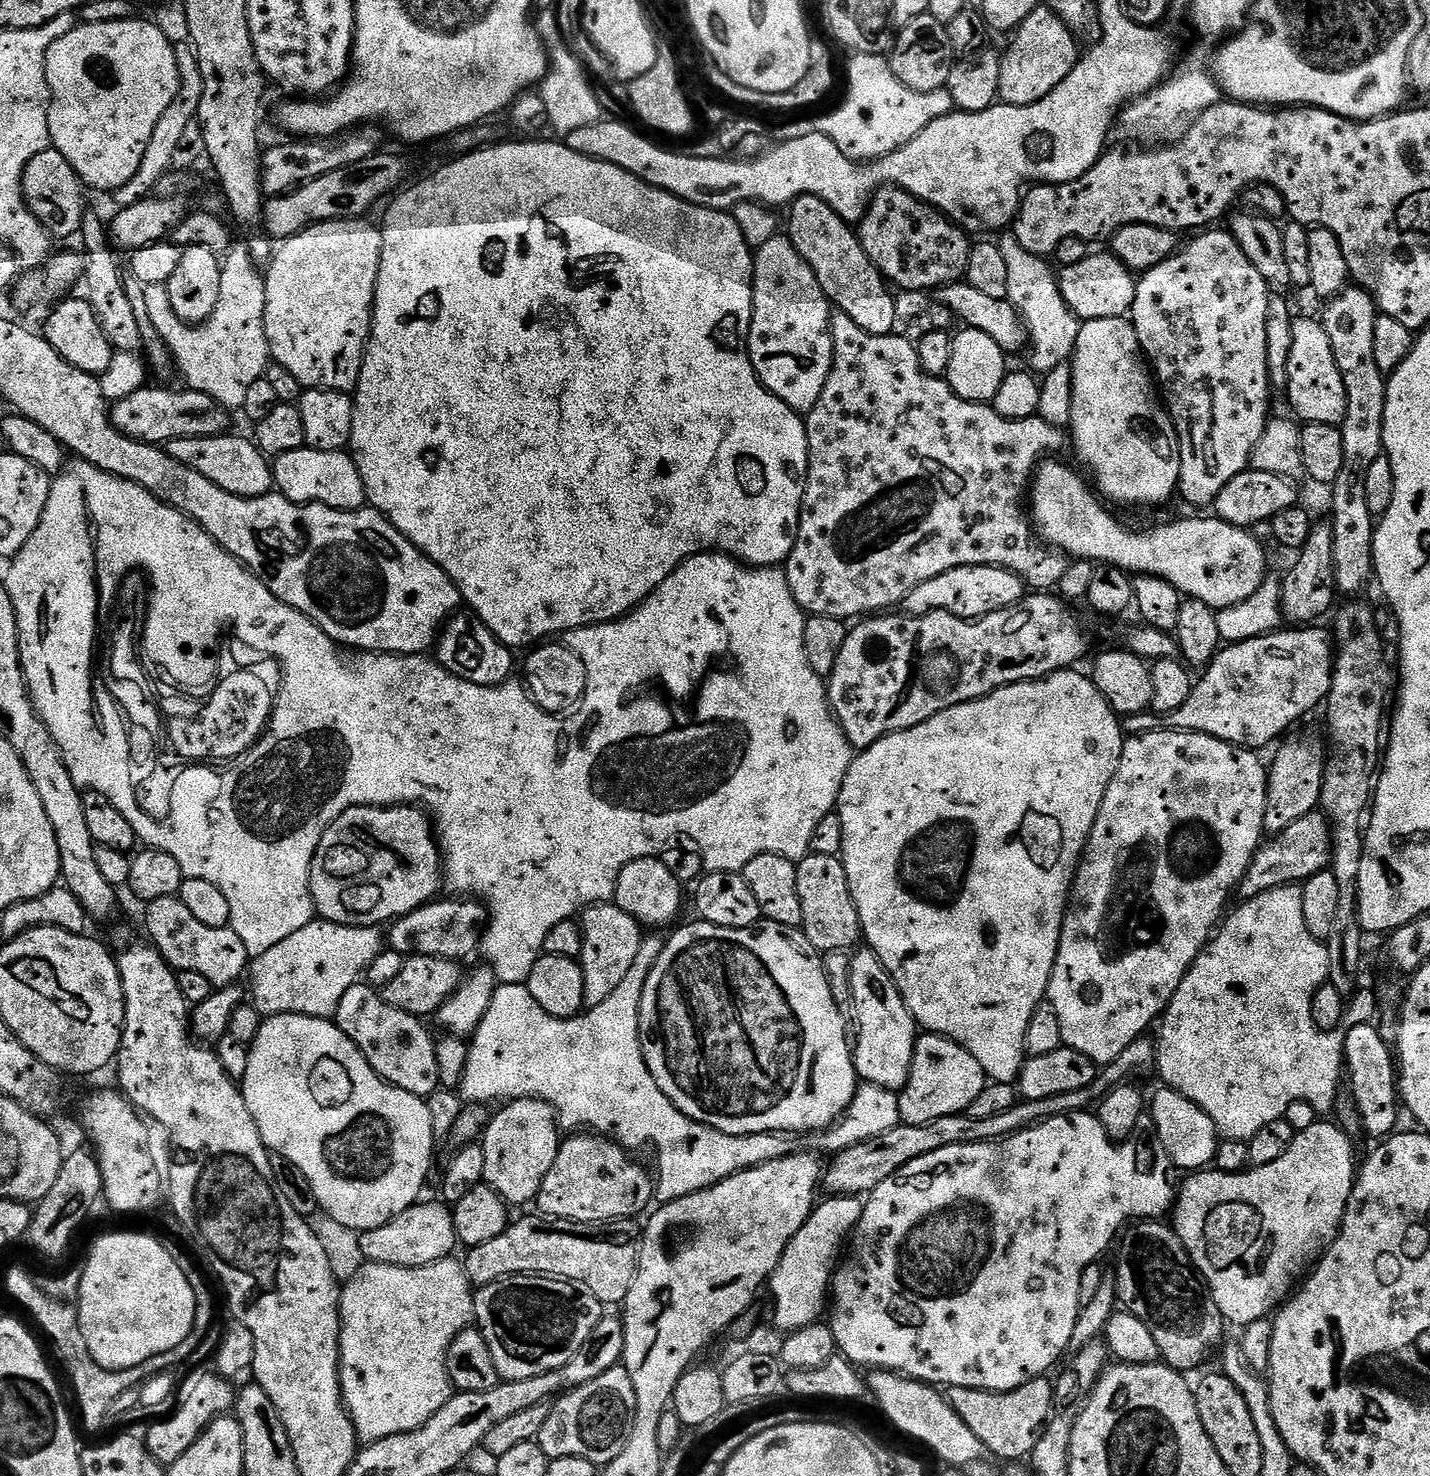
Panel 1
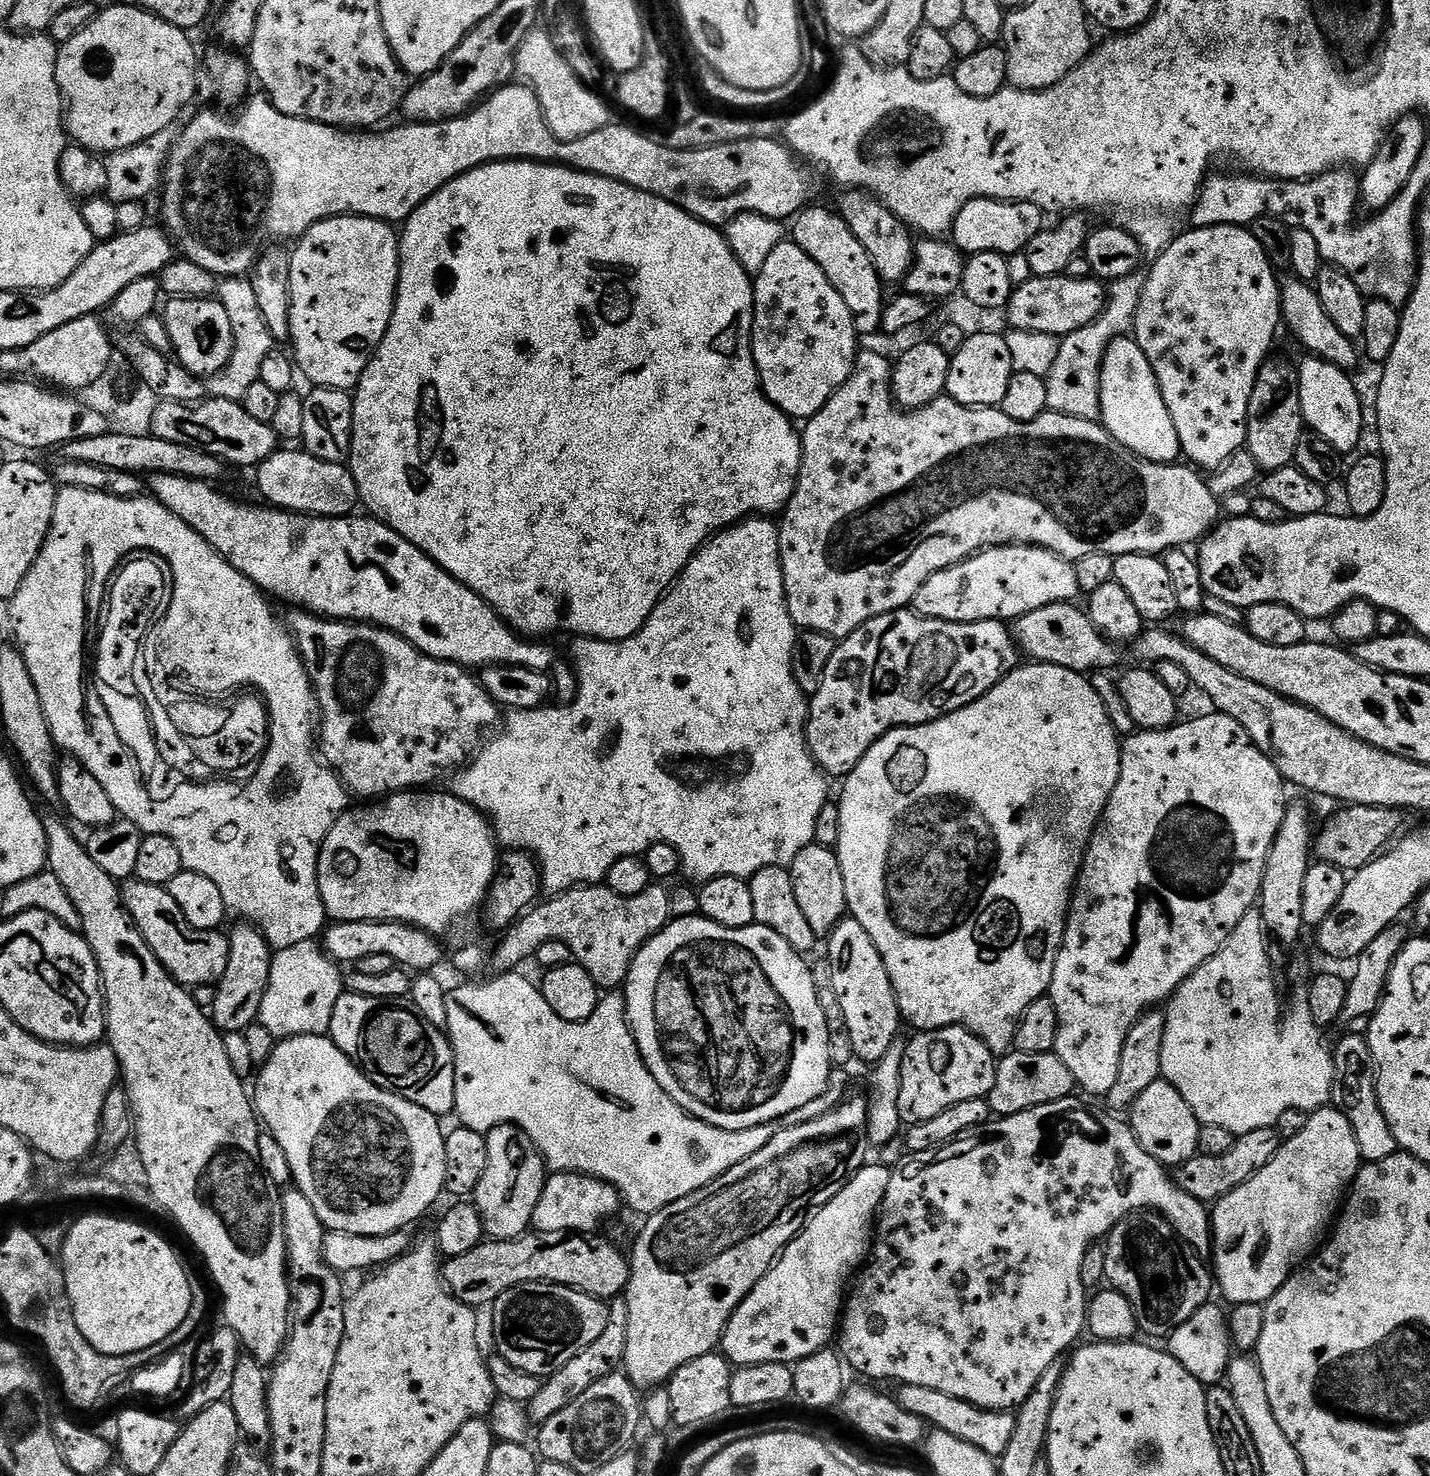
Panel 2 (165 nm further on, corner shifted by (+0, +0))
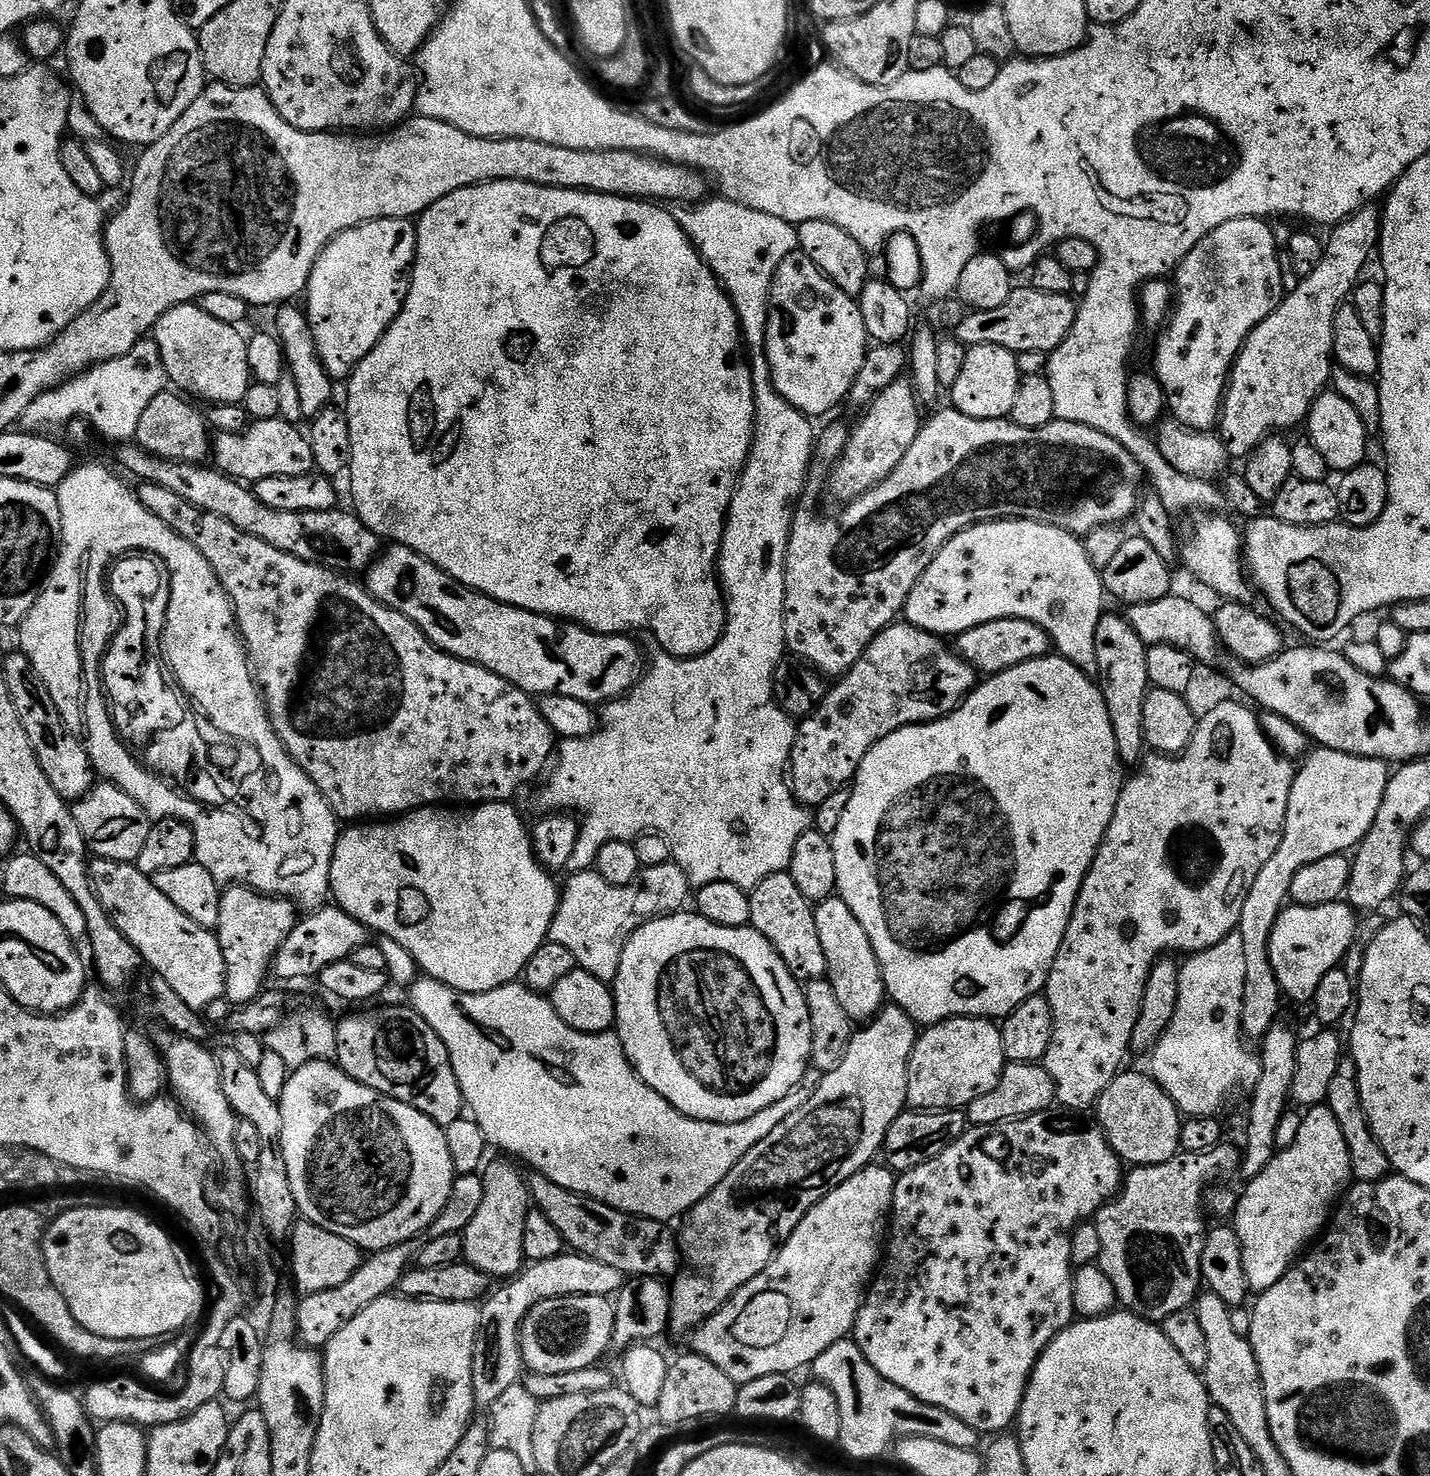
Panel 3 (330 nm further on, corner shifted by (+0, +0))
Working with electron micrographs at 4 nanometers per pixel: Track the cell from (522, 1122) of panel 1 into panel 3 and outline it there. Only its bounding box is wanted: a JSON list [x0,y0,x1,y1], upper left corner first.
[463,1159,530,1278]

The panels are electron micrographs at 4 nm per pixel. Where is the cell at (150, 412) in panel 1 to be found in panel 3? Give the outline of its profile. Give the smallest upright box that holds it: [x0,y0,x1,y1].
[210,418,316,482]

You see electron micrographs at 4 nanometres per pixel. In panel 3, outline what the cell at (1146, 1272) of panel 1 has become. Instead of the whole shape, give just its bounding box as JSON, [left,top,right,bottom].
[1094,1142,1241,1322]

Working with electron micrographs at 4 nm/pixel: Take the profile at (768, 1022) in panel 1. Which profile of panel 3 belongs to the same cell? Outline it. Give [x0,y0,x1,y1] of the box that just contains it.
[614,910,812,1124]

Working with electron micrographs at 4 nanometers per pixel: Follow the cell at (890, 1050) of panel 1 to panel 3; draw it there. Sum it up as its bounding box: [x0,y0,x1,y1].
[814,894,886,1022]

